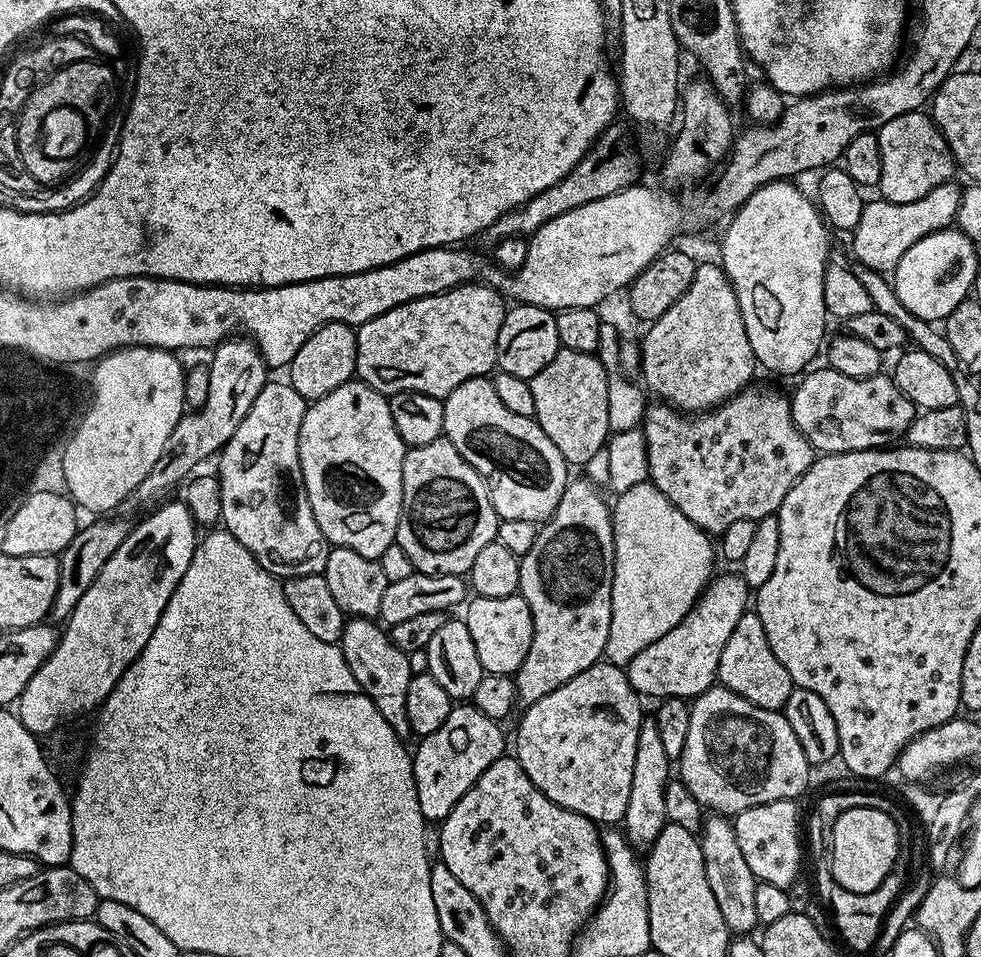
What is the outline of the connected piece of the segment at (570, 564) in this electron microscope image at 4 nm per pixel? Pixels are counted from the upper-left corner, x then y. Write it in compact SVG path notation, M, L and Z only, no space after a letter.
M581 478L581 480L573 479L568 487L565 488L555 512L552 513L547 523L537 531L534 546L530 546L529 552L520 560L520 586L518 592L530 606L530 610L532 611L532 625L534 626L530 650L526 654L522 666L514 673L517 697L519 697L525 705L530 705L538 698L542 698L546 694L558 690L558 686L562 686L566 682L570 682L570 678L582 674L582 670L586 670L590 666L601 663L608 646L608 640L614 635L612 567L616 565L616 547L614 546L614 530L612 529L612 508L610 504L607 504L607 502L600 497L600 492L601 489L587 478Z

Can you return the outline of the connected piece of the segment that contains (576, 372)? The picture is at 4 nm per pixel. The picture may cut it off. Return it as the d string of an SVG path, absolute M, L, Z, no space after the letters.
M561 347L560 353L528 381L534 394L535 421L558 446L569 466L586 466L607 445L610 431L607 422L607 376L596 354L575 352Z

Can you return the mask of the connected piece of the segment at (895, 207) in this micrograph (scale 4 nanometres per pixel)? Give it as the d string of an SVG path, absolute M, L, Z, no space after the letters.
M949 182L942 186L936 186L934 190L930 190L930 194L918 198L918 202L890 202L883 198L869 199L862 210L862 218L858 218L858 226L853 228L850 233L853 258L862 267L869 268L872 272L891 273L898 266L902 254L906 254L906 250L910 250L910 246L914 246L914 242L918 242L935 232L940 232L943 228L953 227L960 209L961 195L961 185L958 186L956 182Z

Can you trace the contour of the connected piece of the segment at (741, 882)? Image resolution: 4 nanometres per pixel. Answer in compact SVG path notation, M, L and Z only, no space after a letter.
M719 814L709 817L709 820L707 817L703 821L698 833L702 862L706 866L706 882L710 882L710 890L718 902L718 910L722 910L722 918L726 921L729 933L755 933L758 928L758 913L754 906L754 890L758 881L742 854L742 846L738 846L735 823L729 817Z

